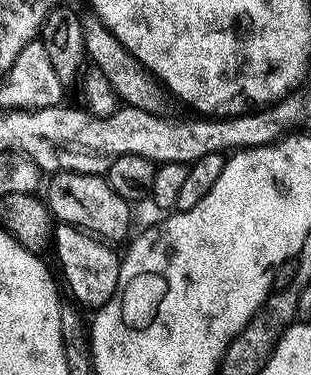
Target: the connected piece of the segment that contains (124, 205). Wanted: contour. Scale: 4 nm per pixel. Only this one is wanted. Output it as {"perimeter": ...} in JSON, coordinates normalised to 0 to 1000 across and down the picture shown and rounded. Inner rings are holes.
{"perimeter":[[[190,456],[164,464],[158,477],[161,491],[148,499],[141,541],[186,595],[254,605],[277,624],[354,653],[379,653],[392,635],[402,640],[421,624],[418,592],[431,584],[428,568],[418,565],[421,533],[370,515],[341,491],[331,469],[244,461],[241,456]]]}

